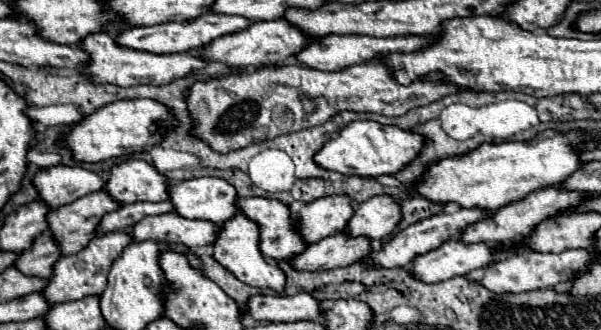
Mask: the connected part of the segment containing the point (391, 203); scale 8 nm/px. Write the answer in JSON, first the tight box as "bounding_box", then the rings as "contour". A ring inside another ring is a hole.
{"bounding_box":[348,197,400,241],"contour":[[[372,197],[356,205],[348,225],[348,237],[366,237],[368,241],[380,241],[388,237],[400,221],[400,207],[392,197]]]}

